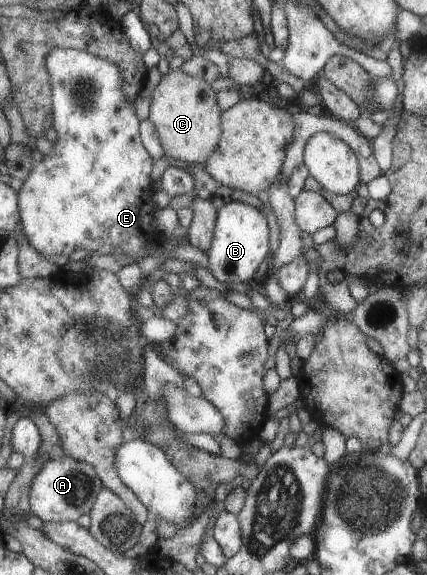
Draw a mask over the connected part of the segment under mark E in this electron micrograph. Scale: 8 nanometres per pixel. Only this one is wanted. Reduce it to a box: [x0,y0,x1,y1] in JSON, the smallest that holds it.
[19,48,163,263]

